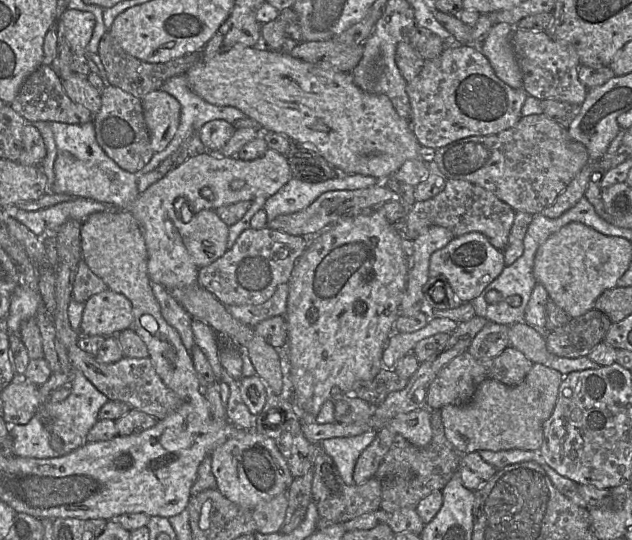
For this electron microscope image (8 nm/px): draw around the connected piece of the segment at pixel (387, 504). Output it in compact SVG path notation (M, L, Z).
M440 410L431 414L432 439L424 447L417 447L396 434L393 442L381 461L375 478L381 484L380 509L388 514L403 508L416 508L419 502L433 493L442 491L450 479L459 470L459 454L445 436Z

